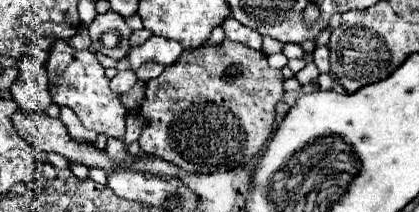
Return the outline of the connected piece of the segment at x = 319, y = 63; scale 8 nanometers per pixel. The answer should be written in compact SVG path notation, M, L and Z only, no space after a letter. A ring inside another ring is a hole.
M316 47L314 51L314 63L320 69L320 73L330 71L330 61L328 61L328 47Z

